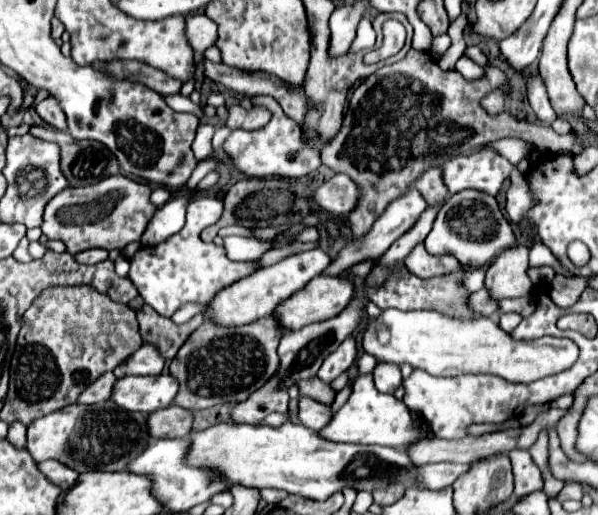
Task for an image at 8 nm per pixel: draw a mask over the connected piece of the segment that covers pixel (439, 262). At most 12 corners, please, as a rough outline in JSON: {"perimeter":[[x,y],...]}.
{"perimeter":[[417,245],[405,263],[421,279],[465,271],[455,257]]}

